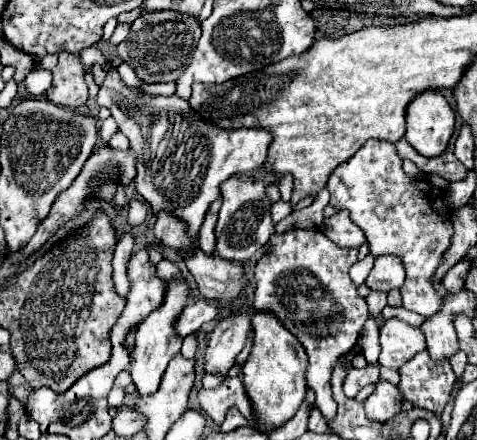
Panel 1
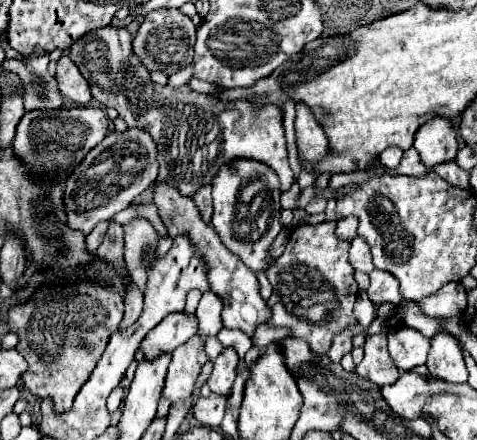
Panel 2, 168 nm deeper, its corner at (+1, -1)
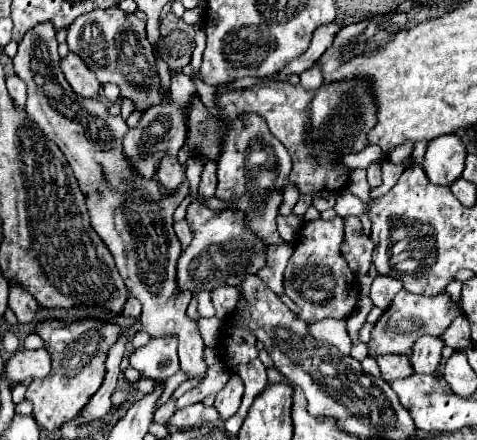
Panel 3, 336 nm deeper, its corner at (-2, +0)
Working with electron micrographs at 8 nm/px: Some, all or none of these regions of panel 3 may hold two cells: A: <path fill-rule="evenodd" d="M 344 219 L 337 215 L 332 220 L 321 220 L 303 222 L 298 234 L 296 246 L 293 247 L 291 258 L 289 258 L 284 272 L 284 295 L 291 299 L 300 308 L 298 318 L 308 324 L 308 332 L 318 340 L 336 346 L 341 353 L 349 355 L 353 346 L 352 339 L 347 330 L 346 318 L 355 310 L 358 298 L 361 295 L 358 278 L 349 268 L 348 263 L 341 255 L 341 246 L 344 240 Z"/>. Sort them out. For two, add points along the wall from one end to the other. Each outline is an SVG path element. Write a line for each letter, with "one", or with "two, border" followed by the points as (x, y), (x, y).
A: two, border (345, 319), (325, 317), (308, 325)

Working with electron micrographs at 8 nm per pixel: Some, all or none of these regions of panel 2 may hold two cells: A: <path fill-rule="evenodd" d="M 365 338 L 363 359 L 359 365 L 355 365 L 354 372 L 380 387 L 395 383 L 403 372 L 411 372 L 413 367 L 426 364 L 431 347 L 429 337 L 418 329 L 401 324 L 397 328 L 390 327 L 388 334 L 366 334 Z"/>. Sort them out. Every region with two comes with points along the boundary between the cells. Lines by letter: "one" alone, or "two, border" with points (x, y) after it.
A: two, border (387, 334), (387, 353), (391, 361), (402, 372)

